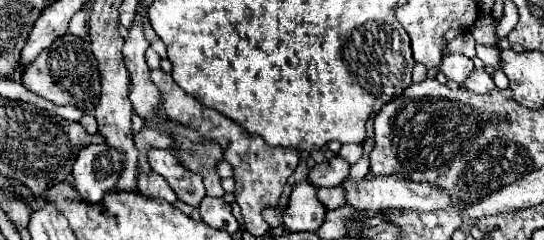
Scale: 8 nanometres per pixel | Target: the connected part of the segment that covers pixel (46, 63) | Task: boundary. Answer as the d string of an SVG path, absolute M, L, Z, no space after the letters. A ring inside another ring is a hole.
M70 33L56 39L48 49L40 53L36 61L24 69L22 85L56 105L74 105L86 111L94 111L100 101L100 71L90 51L90 39Z

